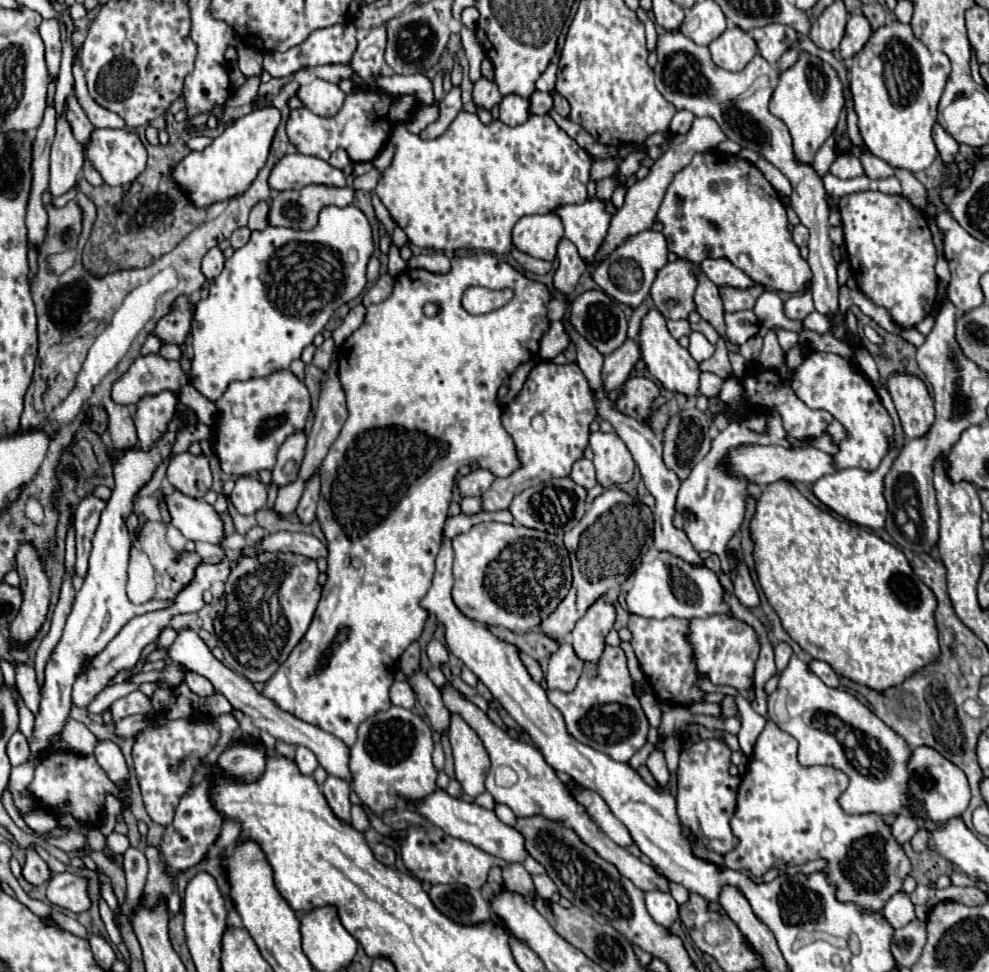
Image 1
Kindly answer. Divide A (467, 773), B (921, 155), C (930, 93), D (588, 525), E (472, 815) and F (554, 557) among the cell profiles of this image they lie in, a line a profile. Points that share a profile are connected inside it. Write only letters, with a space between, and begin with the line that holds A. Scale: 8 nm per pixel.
A
B C
D
E
F

